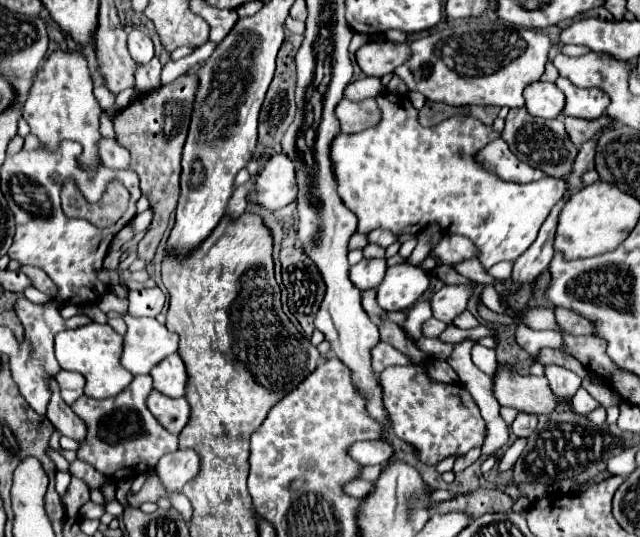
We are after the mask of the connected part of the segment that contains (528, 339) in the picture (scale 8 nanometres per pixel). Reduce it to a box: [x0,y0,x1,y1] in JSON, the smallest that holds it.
[515,322,562,359]

